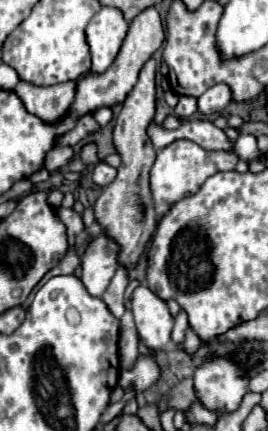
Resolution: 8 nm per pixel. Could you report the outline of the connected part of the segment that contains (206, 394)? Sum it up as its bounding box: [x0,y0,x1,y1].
[194,355,248,415]

